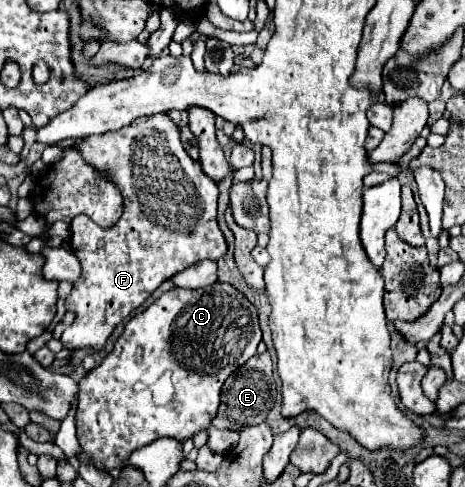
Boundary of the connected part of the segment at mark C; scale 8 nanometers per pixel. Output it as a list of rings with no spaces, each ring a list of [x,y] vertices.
[[[213,283],[209,287],[203,289],[173,289],[169,293],[163,293],[155,303],[151,303],[143,313],[137,313],[127,325],[125,331],[121,333],[121,337],[115,343],[115,349],[103,359],[103,363],[99,367],[95,367],[93,371],[89,371],[81,381],[79,381],[79,407],[77,407],[77,437],[83,449],[83,457],[81,463],[85,465],[95,465],[101,471],[109,471],[109,469],[123,469],[123,459],[127,459],[131,455],[131,451],[149,445],[151,441],[159,439],[159,437],[171,437],[177,441],[185,441],[189,437],[193,437],[197,431],[207,429],[211,425],[211,419],[217,413],[219,407],[219,393],[221,393],[221,385],[225,383],[225,379],[237,369],[241,367],[247,359],[251,359],[257,351],[257,345],[261,343],[261,329],[259,329],[259,319],[257,319],[257,309],[251,305],[251,301],[241,295],[241,291],[237,291],[233,285],[229,283]]]

